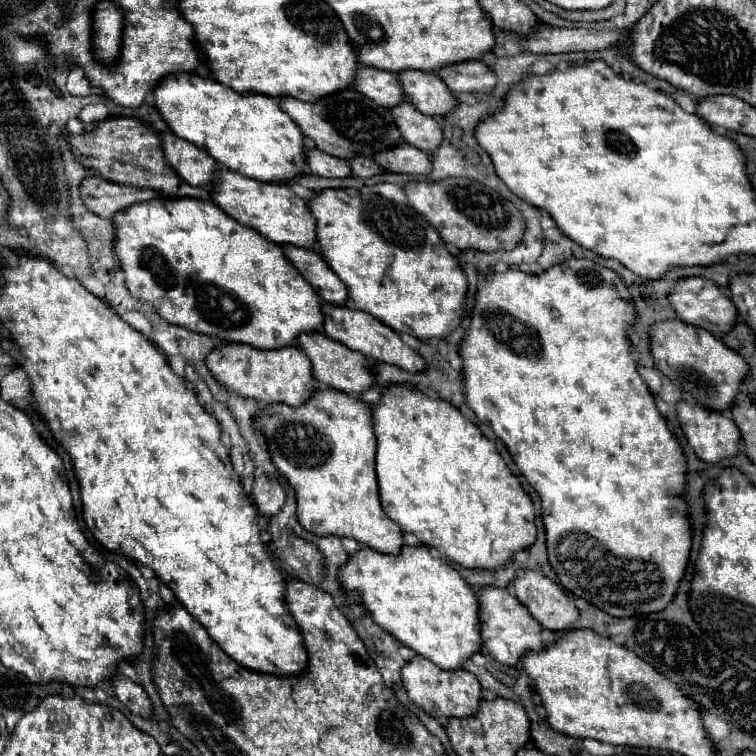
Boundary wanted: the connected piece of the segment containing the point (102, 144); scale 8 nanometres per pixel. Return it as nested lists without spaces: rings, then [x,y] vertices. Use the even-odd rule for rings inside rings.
[[[109,117],[105,121],[95,123],[93,131],[85,131],[85,133],[65,131],[65,135],[71,145],[73,157],[81,165],[85,165],[85,169],[89,169],[93,175],[121,185],[155,189],[157,193],[163,193],[167,197],[177,195],[177,187],[181,179],[165,163],[157,131],[153,131],[145,123],[131,117]]]

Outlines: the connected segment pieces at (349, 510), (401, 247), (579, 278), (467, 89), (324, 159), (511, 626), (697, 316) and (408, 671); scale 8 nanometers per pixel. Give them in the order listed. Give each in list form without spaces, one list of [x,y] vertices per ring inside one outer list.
[[[317,389],[303,405],[289,407],[287,403],[273,403],[261,409],[259,417],[253,417],[253,427],[267,441],[271,461],[281,477],[289,481],[297,499],[299,523],[315,535],[351,537],[379,553],[399,553],[403,539],[401,529],[393,523],[379,503],[379,489],[375,477],[375,453],[377,441],[373,435],[369,407],[357,397],[337,389]]]
[[[323,189],[307,201],[309,213],[317,221],[317,247],[323,261],[345,283],[349,301],[355,309],[371,313],[387,327],[419,337],[443,339],[461,323],[461,305],[467,291],[467,281],[455,257],[443,245],[439,233],[409,205],[389,201],[375,193],[347,193],[345,189]]]
[[[571,259],[571,263],[555,265],[541,275],[523,273],[521,269],[507,269],[505,273],[479,273],[479,289],[475,293],[475,305],[471,307],[471,323],[465,331],[463,343],[459,345],[459,357],[463,359],[465,377],[465,403],[479,417],[481,423],[489,425],[493,433],[505,443],[509,455],[519,467],[521,475],[535,489],[541,499],[543,525],[545,525],[545,545],[553,571],[559,583],[571,591],[575,597],[589,601],[601,611],[613,617],[631,617],[641,613],[655,613],[663,609],[677,591],[677,583],[685,571],[687,557],[691,551],[691,529],[685,519],[685,505],[681,501],[685,485],[685,459],[681,447],[673,433],[667,429],[663,415],[657,411],[653,397],[645,381],[637,373],[637,363],[627,349],[627,325],[635,317],[629,293],[621,279],[611,271],[587,259]]]
[[[463,61],[437,69],[451,93],[489,93],[495,87],[495,75],[481,61]]]
[[[305,149],[305,165],[307,171],[319,177],[349,177],[351,175],[351,167],[345,159],[327,155],[319,149]]]
[[[481,587],[477,591],[479,597],[479,627],[481,627],[481,643],[483,649],[499,663],[503,665],[517,665],[521,655],[529,649],[539,651],[543,647],[541,639],[541,627],[537,621],[533,621],[531,613],[519,605],[517,597],[511,595],[509,589],[501,587]]]
[[[685,277],[675,281],[675,285],[671,287],[671,293],[667,295],[667,301],[681,321],[703,327],[713,335],[727,333],[733,327],[733,321],[737,321],[737,311],[731,299],[725,293],[721,293],[721,289],[713,281],[707,281],[701,277]]]
[[[415,655],[407,661],[407,665],[401,669],[401,681],[407,691],[407,697],[423,709],[427,715],[439,719],[439,717],[469,717],[477,711],[477,705],[481,701],[481,685],[475,675],[463,671],[463,669],[439,669],[431,661],[423,659],[421,655]]]

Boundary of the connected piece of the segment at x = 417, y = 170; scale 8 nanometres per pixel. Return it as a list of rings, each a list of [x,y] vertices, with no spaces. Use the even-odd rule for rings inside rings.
[[[399,143],[391,149],[377,151],[373,155],[373,161],[379,167],[383,167],[387,171],[393,171],[393,173],[415,173],[415,175],[429,173],[427,153],[413,147],[413,145],[407,145],[407,143]]]

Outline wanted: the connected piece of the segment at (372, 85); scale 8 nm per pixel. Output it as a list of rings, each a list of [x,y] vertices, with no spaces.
[[[373,67],[357,69],[353,89],[383,107],[393,107],[403,101],[403,91],[397,81],[397,75]]]

